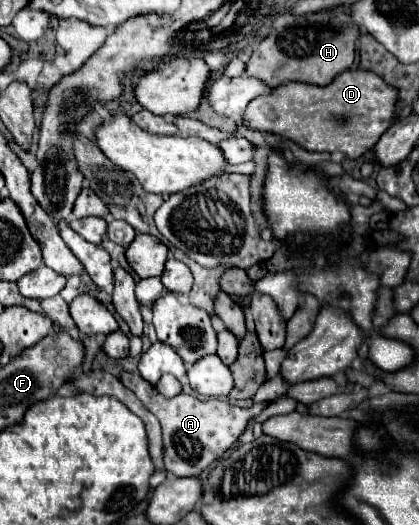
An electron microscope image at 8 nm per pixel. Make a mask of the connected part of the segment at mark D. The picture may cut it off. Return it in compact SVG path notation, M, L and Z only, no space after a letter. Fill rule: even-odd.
M347 70L329 86L311 86L288 82L269 94L257 96L247 106L247 126L259 132L279 134L301 144L305 150L343 152L359 158L369 152L381 134L397 118L397 88L389 86L381 76L365 70Z

